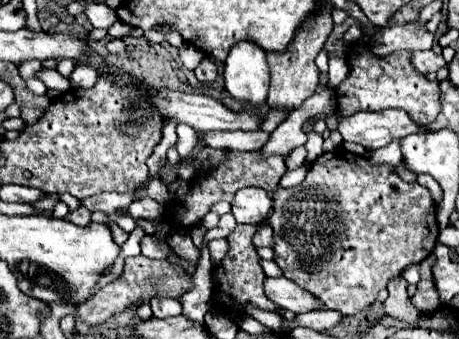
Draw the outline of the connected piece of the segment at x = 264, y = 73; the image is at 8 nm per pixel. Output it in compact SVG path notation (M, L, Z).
M236 42L224 60L224 86L252 106L260 106L268 96L268 64L266 50L256 42Z

